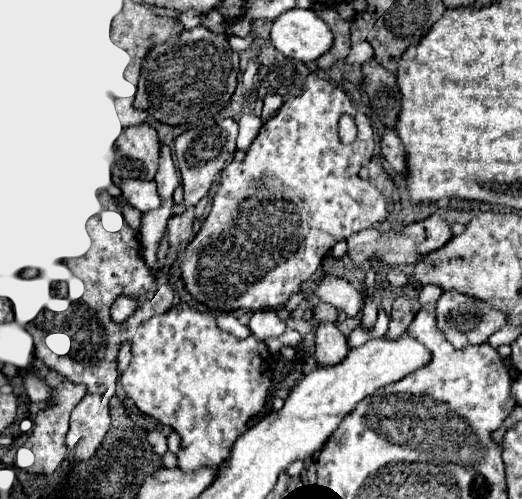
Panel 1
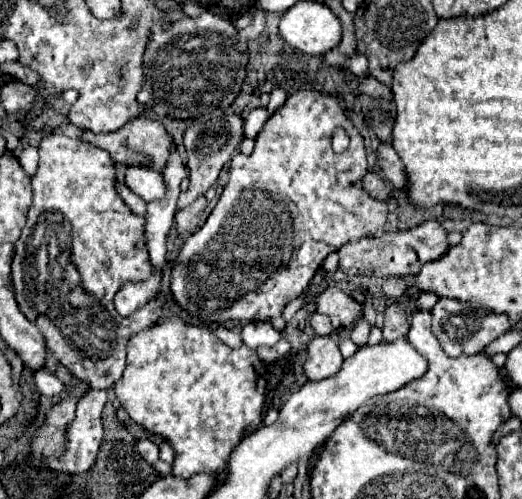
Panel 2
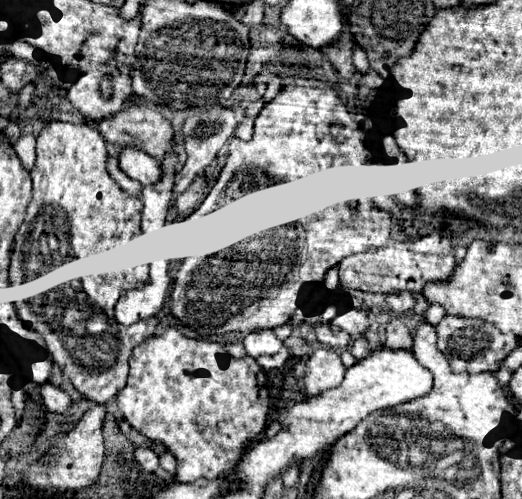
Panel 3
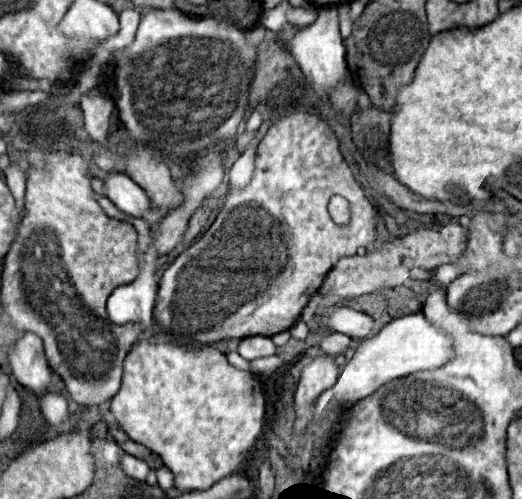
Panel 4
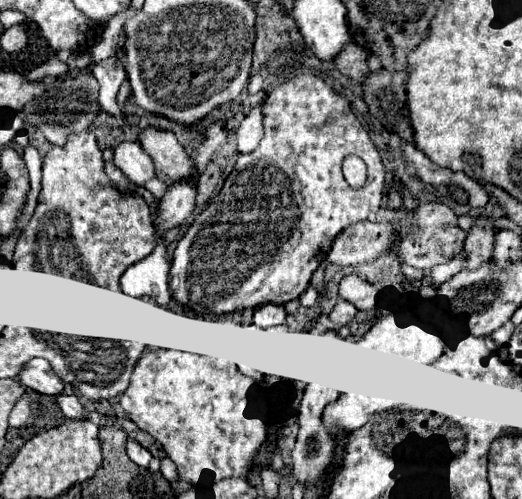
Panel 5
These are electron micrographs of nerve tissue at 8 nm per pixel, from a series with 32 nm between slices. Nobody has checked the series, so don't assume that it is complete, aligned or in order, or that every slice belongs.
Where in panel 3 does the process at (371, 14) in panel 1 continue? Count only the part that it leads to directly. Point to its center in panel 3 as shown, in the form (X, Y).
(392, 9)

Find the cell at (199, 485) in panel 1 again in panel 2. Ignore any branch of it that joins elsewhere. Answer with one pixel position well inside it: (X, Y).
(169, 496)

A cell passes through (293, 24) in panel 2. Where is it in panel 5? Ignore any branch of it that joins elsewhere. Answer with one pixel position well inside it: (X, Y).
(321, 18)

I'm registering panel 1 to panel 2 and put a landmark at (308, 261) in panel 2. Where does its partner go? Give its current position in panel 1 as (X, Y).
(315, 252)

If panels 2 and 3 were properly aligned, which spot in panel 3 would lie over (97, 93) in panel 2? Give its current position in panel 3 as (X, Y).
(93, 74)

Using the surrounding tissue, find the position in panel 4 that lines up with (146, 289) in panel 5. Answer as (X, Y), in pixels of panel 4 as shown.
(131, 314)

